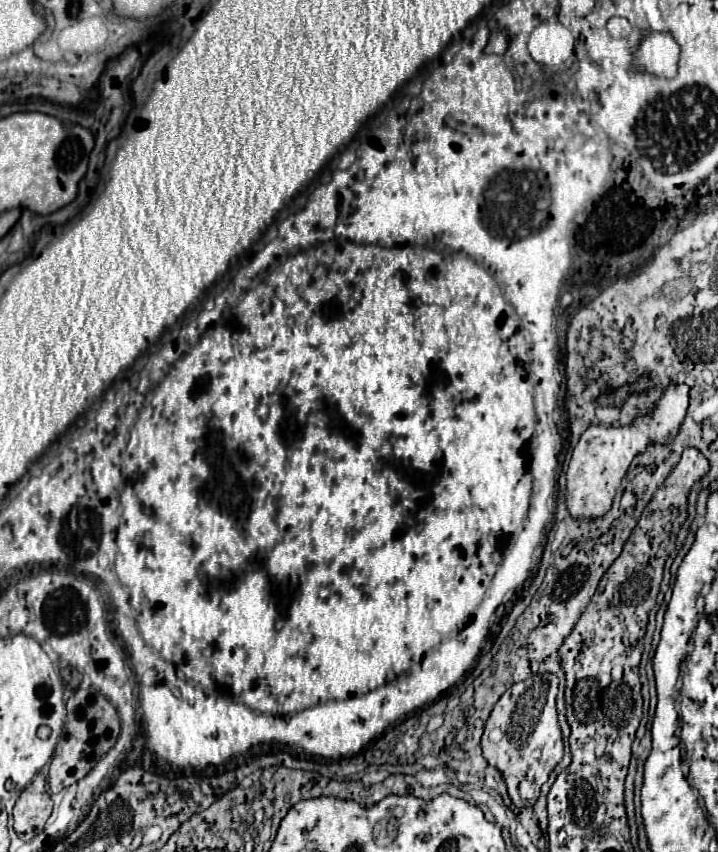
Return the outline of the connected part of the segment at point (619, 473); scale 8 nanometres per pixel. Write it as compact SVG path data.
M670 383L668 387L662 389L662 397L656 401L652 411L648 411L646 415L634 417L630 425L626 427L602 427L602 425L588 427L572 451L570 467L566 473L570 515L582 517L582 519L604 515L612 507L616 489L620 487L620 481L624 479L632 459L644 453L654 443L668 445L678 437L686 411L688 411L688 403L690 403L690 387L686 383Z

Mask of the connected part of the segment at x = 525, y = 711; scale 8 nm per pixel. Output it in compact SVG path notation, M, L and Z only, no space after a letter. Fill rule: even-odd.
M534 673L528 679L514 683L494 705L486 729L482 735L482 751L490 765L494 765L506 785L510 799L522 807L532 805L538 797L540 787L546 783L552 769L564 755L562 731L558 725L556 711L556 693L558 693L558 675L556 673ZM528 777L536 783L536 795L532 801L522 801L518 795L518 783Z

